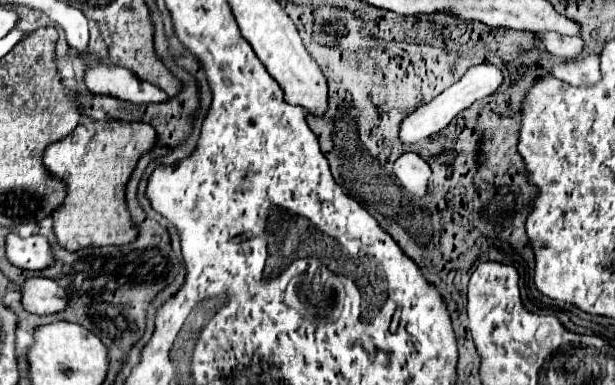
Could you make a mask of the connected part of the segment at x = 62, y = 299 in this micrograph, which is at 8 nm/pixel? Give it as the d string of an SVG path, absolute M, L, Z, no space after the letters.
M29 277L25 283L19 287L21 291L21 305L29 313L45 315L45 313L55 313L65 309L67 303L67 293L47 277Z

